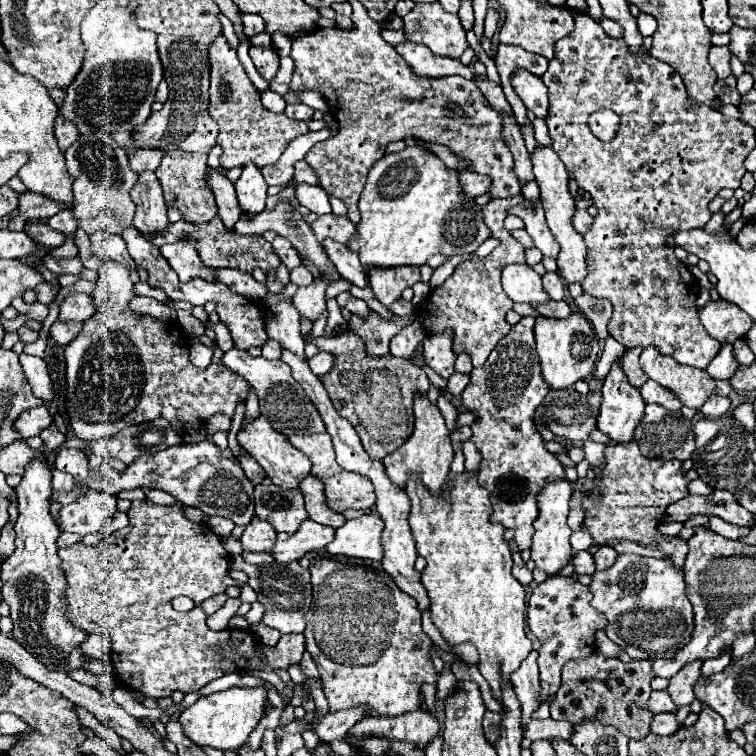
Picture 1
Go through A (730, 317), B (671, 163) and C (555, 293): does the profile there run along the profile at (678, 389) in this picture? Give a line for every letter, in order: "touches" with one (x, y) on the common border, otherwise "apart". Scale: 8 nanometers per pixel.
A: apart
B: touches (673, 358)
C: apart

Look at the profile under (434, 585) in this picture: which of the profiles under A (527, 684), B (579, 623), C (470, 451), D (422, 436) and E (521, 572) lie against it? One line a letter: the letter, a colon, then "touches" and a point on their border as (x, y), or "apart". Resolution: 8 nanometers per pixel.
A: touches (519, 666)
B: touches (525, 615)
C: touches (470, 473)
D: touches (423, 485)
E: touches (511, 570)

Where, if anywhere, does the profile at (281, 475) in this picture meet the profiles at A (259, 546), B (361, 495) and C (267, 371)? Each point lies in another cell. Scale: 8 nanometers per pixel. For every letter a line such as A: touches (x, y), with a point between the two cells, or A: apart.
A: apart
B: touches (301, 451)
C: touches (271, 426)

